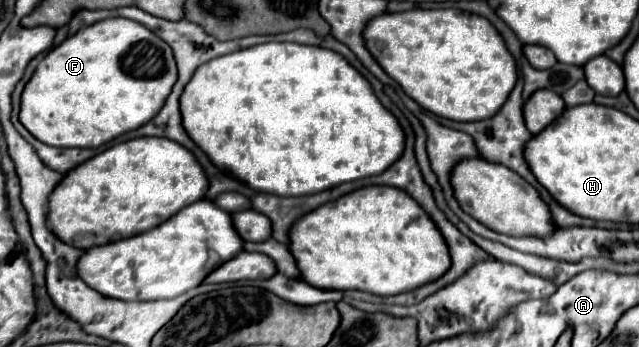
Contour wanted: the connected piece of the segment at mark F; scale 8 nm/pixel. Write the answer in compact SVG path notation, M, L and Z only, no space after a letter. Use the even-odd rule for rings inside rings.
M109 17L79 29L63 43L53 47L37 65L33 77L21 93L19 121L39 141L57 147L99 147L127 131L149 123L163 107L173 83L177 63L171 47L137 21Z

